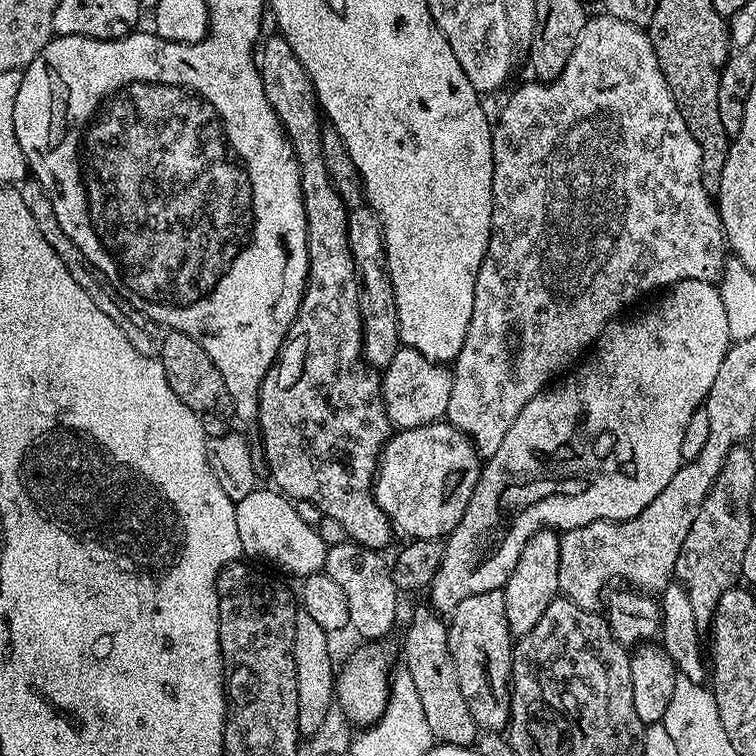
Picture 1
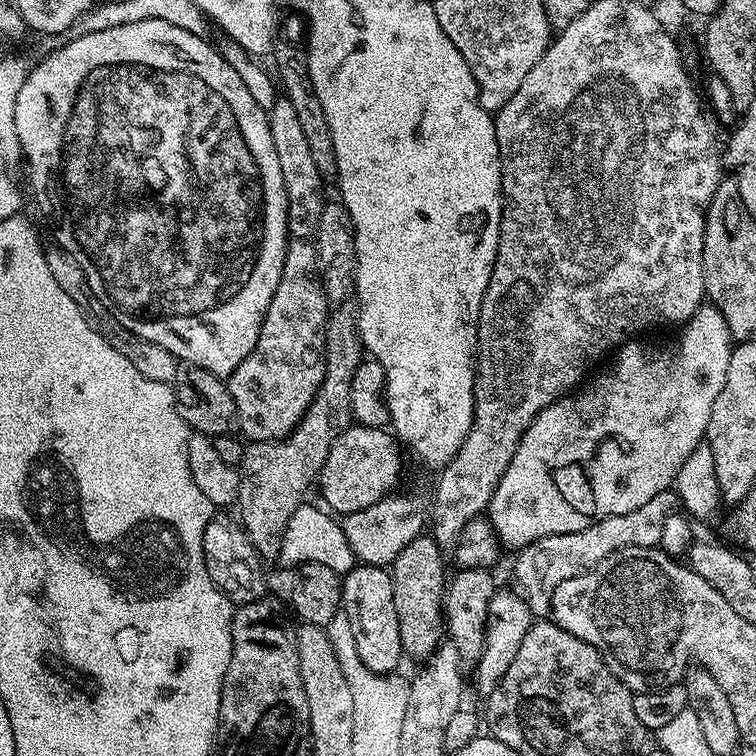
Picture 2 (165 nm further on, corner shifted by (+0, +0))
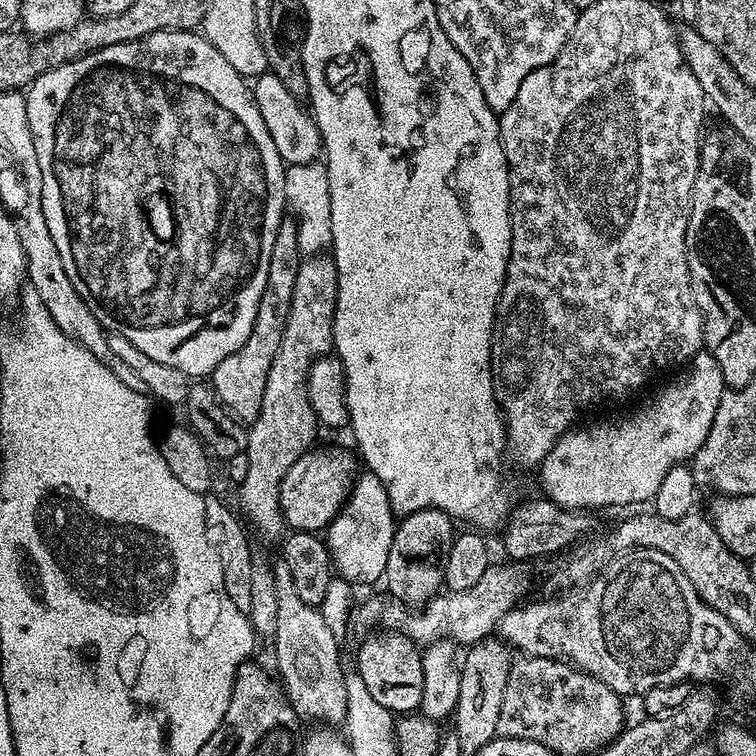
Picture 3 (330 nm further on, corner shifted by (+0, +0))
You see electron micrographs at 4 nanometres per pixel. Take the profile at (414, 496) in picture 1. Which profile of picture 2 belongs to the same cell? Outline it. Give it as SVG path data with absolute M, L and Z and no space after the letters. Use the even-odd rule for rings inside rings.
M363 426L347 428L330 446L326 462L320 467L318 473L318 488L320 484L320 496L325 500L323 503L333 513L347 514L362 510L389 495L395 489L392 487L400 480L400 451L402 452L401 445L391 431L384 428L365 428Z

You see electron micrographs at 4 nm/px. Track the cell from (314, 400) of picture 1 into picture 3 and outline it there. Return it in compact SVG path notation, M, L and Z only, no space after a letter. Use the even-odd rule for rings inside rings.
M285 218L274 234L274 246L270 249L270 270L266 274L266 290L262 290L262 302L258 302L258 314L254 318L254 330L250 338L230 358L222 358L212 372L210 383L224 407L241 422L251 422L258 418L262 410L262 390L266 390L266 374L278 354L286 318L290 314L290 304L294 298L296 271L300 269L302 253L298 244L298 224L295 219Z

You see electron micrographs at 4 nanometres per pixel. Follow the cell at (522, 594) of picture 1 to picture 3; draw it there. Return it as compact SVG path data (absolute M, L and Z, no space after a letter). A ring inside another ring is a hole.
M485 638L478 644L471 645L463 653L462 663L460 664L461 690L458 693L458 702L454 711L456 727L454 733L460 743L460 748L464 754L474 754L478 750L485 748L491 740L497 739L498 713L502 711L502 694L506 694L506 678L510 678L514 652L503 639Z

